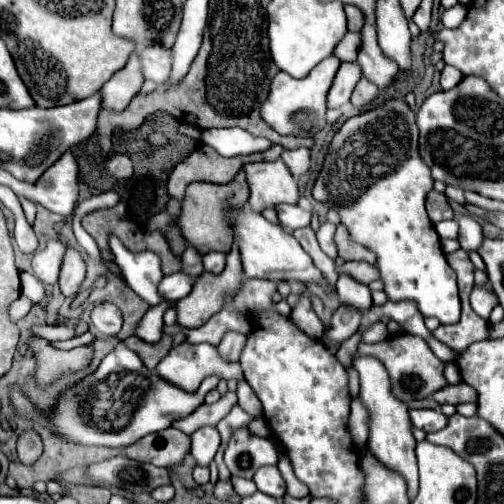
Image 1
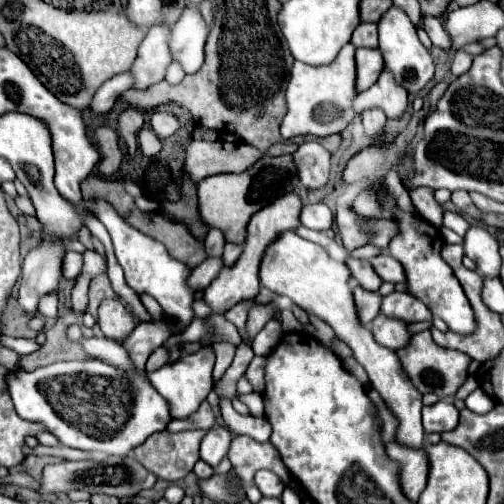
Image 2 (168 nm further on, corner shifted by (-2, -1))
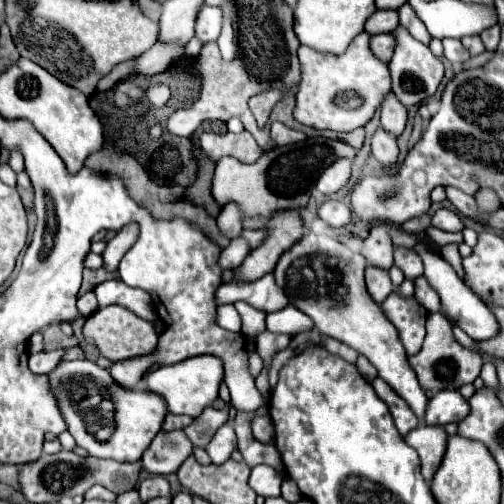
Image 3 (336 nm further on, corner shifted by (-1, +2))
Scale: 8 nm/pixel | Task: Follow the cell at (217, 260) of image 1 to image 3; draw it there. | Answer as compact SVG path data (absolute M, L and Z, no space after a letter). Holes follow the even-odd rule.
M244 230L242 236L246 236L246 240L250 240L252 248L258 248L266 240L268 230Z

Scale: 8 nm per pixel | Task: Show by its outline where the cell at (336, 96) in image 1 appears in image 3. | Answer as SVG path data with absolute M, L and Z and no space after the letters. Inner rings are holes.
M392 32L372 36L372 48L374 48L374 52L376 52L376 56L380 60L388 62L392 58L392 54L394 54L394 46L396 46L396 38L394 38Z

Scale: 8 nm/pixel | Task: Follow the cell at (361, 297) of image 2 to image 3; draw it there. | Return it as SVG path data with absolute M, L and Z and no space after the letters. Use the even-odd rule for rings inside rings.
M366 266L366 286L368 286L370 296L378 304L382 304L382 300L386 300L386 296L394 290L388 270L382 270L376 266Z

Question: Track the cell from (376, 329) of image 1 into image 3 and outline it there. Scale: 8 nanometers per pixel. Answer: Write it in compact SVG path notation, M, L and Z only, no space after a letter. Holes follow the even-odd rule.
M392 292L382 302L382 310L398 328L400 340L402 340L408 356L418 354L422 348L424 336L426 336L424 324L426 324L428 312L418 304L418 300L414 296L404 298L398 292Z

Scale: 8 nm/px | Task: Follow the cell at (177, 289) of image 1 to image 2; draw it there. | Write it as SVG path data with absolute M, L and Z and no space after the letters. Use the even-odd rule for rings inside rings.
M217 257L217 259L205 259L201 265L197 265L191 271L191 275L187 277L187 285L193 291L203 291L215 279L215 275L221 271L221 267L223 267L221 257Z

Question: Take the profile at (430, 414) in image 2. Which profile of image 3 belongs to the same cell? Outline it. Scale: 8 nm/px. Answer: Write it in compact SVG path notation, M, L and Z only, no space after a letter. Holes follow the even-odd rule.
M442 390L428 402L426 424L444 426L448 422L460 422L468 414L470 404L458 390Z

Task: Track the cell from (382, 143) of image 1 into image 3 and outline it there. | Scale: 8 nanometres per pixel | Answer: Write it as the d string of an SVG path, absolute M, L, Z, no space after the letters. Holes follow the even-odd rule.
M416 246L414 250L416 250L416 252L422 256L422 260L424 260L424 276L426 276L426 280L430 282L430 286L438 290L440 300L442 300L442 306L446 308L446 316L448 316L450 320L454 320L470 338L474 338L474 340L478 340L478 342L494 338L494 336L498 334L498 320L496 320L496 316L490 312L490 308L486 308L486 304L482 304L482 302L478 300L478 296L474 296L474 294L468 292L466 284L458 278L458 274L454 272L454 268L452 268L440 254L428 252L428 250L420 248L420 246Z

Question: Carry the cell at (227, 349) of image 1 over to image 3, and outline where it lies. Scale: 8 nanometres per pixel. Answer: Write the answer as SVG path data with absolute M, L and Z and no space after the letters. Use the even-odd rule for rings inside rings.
M272 272L264 274L254 282L232 280L228 284L222 284L216 292L218 305L234 304L241 300L264 312L278 312L288 306L288 298L282 292L282 288L276 284Z

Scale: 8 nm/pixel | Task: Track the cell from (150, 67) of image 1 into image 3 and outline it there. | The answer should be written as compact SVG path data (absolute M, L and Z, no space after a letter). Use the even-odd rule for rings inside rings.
M202 6L202 12L196 20L196 36L206 44L220 36L224 14L218 6Z

